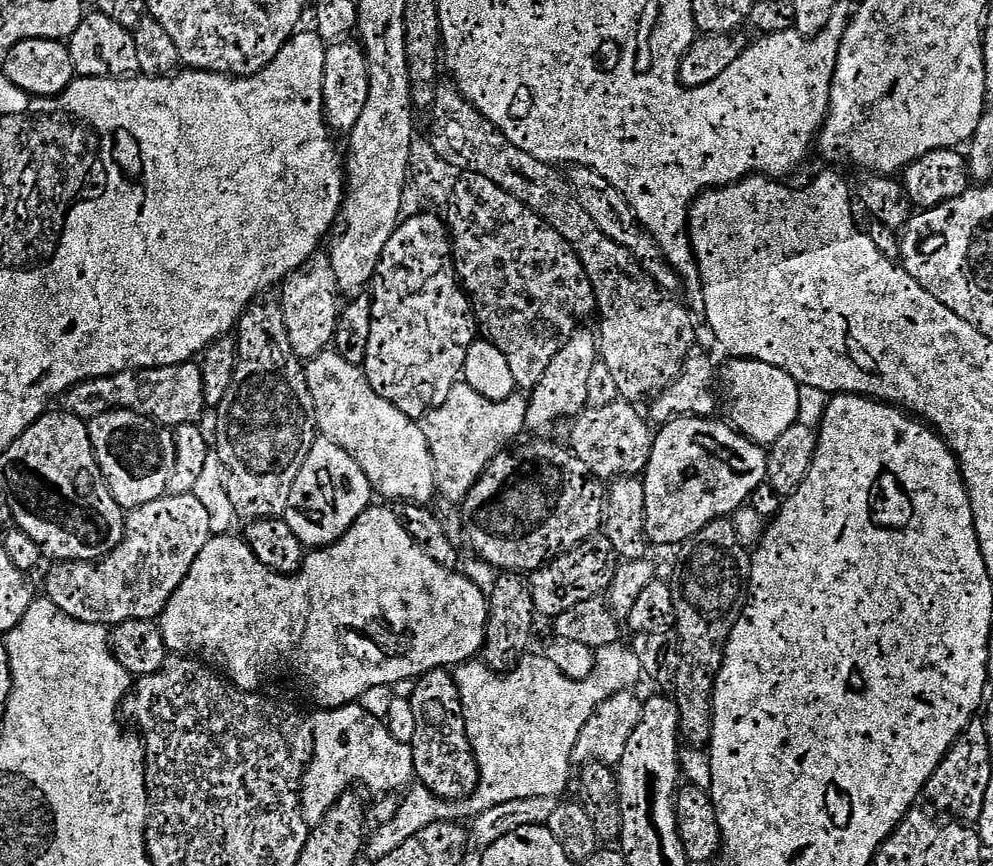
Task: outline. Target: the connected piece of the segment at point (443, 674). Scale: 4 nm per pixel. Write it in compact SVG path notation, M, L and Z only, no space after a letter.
M435 668L425 676L415 681L416 689L410 693L414 706L414 718L418 722L418 730L412 739L412 757L414 758L415 779L423 787L428 788L434 795L443 800L466 800L474 794L480 781L480 767L476 761L476 752L472 748L472 740L466 730L462 698L456 685L456 677L451 671Z

